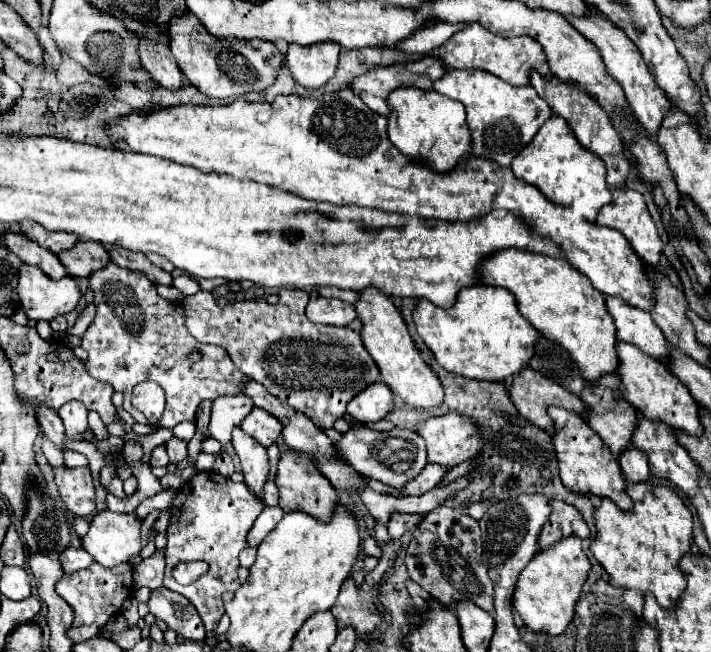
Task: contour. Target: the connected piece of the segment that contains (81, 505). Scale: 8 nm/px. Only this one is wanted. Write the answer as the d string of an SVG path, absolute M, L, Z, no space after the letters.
M88 466L53 469L61 501L75 516L88 517L96 510L95 488Z

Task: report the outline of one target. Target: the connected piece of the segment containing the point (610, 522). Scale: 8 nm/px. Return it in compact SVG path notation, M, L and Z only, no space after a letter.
M629 483L627 495L633 501L631 511L621 511L611 499L603 499L595 509L597 537L589 549L609 573L613 587L631 589L643 597L651 593L663 609L675 611L687 583L679 561L693 549L693 515L683 499L665 485L639 483L635 487Z

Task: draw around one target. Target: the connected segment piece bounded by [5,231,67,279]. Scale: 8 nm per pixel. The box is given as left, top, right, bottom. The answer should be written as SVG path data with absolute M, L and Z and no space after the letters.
M5 231L5 247L11 253L15 253L23 263L37 265L39 269L43 269L51 279L61 279L63 275L67 275L65 267L57 259L57 255L43 249L39 243L33 243L27 235Z

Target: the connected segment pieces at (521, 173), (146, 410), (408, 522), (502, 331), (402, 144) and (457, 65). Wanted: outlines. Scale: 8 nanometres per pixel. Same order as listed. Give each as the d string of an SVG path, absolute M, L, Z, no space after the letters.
M553 115L547 121L535 139L513 159L513 175L529 185L537 187L551 203L561 207L577 209L587 221L595 221L599 209L611 201L611 191L605 183L605 165L603 161L587 151L571 131L569 123L563 117Z
M143 381L135 387L131 403L133 407L141 407L141 413L149 419L149 425L155 427L165 407L165 395L163 395L163 389L155 381Z
M393 515L393 517L389 519L387 531L389 531L391 539L399 539L403 533L415 529L421 521L423 521L421 515Z
M495 285L467 287L467 291L459 293L459 299L451 311L443 311L431 301L421 299L413 319L419 337L433 351L443 369L483 381L505 381L527 367L541 335L519 313L513 293Z
M403 87L389 95L389 105L391 115L387 117L387 133L391 143L403 155L419 159L433 171L447 173L471 153L471 133L466 123L466 110L461 103L443 99L443 95L435 95L435 91Z
M471 23L463 31L455 33L443 47L439 47L439 57L451 69L481 69L517 87L529 85L529 73L533 69L537 69L543 75L543 79L551 79L551 71L547 67L543 47L539 47L535 39L527 39L527 37L503 39L499 35L491 35L491 31L487 31L479 23Z

